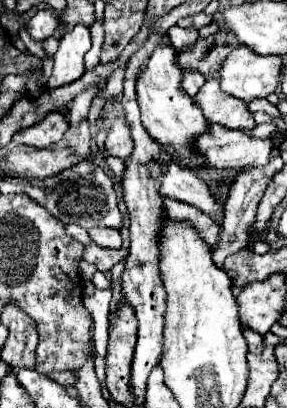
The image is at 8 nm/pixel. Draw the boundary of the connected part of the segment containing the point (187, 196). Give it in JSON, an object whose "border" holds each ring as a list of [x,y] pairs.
{"border":[[[149,161],[145,167],[149,171],[149,177],[159,183],[159,193],[163,197],[191,203],[213,219],[219,219],[219,205],[213,201],[207,183],[199,179],[195,171],[179,167],[177,163],[163,165],[159,161]]]}

